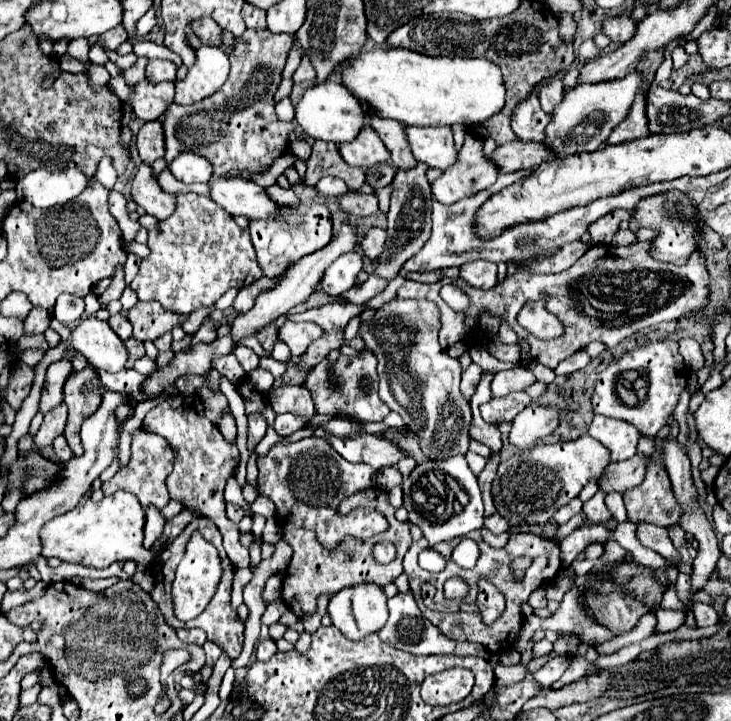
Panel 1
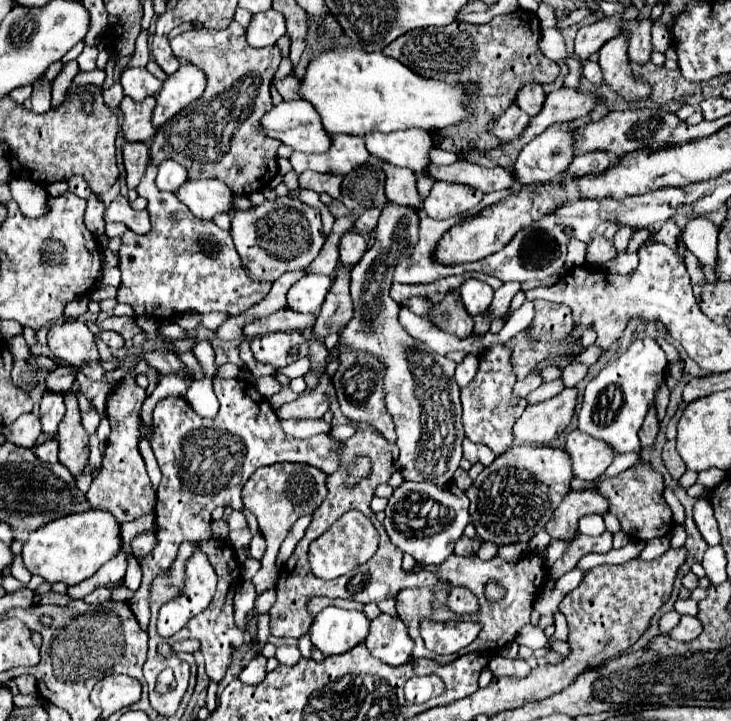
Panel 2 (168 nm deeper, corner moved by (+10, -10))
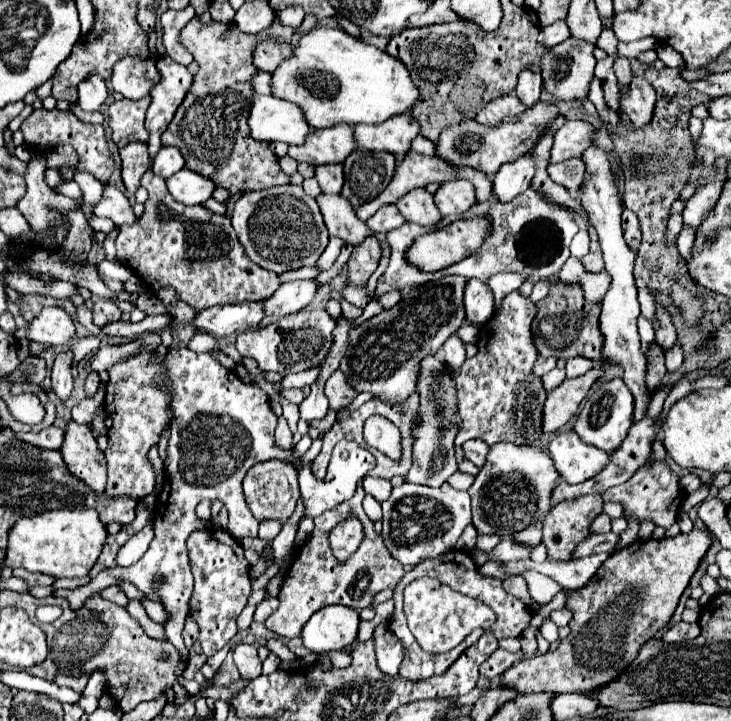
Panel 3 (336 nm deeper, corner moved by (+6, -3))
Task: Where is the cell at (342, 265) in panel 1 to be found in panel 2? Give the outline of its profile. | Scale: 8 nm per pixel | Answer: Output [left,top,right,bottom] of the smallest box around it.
[288,274,332,312]

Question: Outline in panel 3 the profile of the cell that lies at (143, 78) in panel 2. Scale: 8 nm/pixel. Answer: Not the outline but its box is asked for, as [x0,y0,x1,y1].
[112,57,160,101]

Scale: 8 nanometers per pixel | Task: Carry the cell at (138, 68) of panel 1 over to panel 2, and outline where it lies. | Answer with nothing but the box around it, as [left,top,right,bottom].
[126,32,148,68]

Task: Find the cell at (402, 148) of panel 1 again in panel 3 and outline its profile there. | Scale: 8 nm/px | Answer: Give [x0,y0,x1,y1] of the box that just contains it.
[396,189,442,227]

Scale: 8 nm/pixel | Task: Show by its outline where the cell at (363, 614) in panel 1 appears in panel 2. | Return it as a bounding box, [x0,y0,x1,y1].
[310,606,370,656]

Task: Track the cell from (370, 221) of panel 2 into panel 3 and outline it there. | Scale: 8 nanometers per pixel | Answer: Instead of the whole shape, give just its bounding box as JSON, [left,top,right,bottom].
[368,205,406,233]

